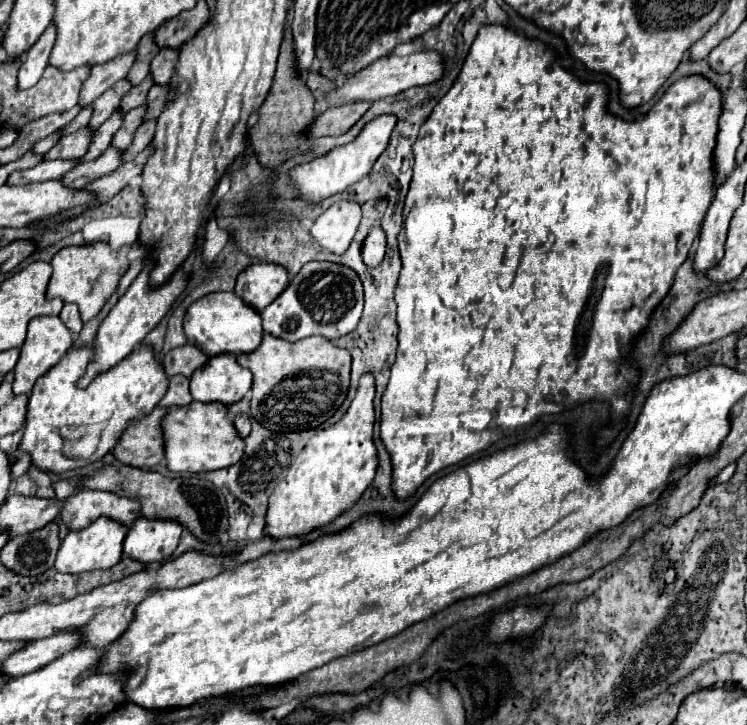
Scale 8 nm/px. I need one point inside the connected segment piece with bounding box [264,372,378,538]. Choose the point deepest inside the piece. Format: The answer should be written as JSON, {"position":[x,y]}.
{"position":[335,467]}

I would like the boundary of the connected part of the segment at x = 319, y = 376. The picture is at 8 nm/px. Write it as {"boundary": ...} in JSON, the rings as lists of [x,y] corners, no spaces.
{"boundary":[[[264,334],[262,344],[254,352],[238,354],[236,360],[254,374],[252,400],[250,400],[252,418],[264,424],[264,428],[272,428],[276,432],[306,430],[324,424],[334,414],[332,410],[344,402],[350,386],[350,352],[338,348],[334,342],[328,342],[328,338],[324,336],[310,336],[298,342],[286,342],[280,340],[278,336]]]}

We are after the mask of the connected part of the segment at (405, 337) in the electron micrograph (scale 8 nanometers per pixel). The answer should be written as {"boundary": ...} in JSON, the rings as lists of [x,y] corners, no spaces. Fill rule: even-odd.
{"boundary":[[[484,24],[478,30],[452,88],[434,106],[432,116],[428,116],[428,120],[420,126],[418,140],[412,146],[414,174],[404,202],[404,228],[398,238],[402,256],[402,272],[396,290],[400,344],[390,382],[382,394],[380,418],[380,436],[392,456],[392,488],[398,498],[410,496],[428,476],[488,448],[494,440],[512,432],[512,428],[528,426],[542,414],[568,410],[576,402],[584,402],[588,398],[610,400],[616,414],[614,426],[598,434],[596,446],[610,444],[622,428],[630,408],[630,400],[622,398],[630,392],[630,386],[636,384],[638,378],[636,366],[626,360],[626,352],[622,350],[648,326],[652,308],[660,304],[672,286],[674,274],[686,260],[692,242],[700,232],[704,212],[712,202],[716,182],[714,148],[718,118],[722,112],[722,92],[714,82],[700,74],[682,76],[664,92],[644,118],[626,124],[620,116],[608,114],[608,98],[610,88],[604,82],[582,82],[570,70],[562,68],[554,46],[528,38],[526,34],[502,24]]]}

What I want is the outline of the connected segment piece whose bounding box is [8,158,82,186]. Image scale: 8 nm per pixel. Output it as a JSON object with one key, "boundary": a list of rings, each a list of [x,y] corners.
{"boundary":[[[44,160],[34,168],[28,170],[20,170],[10,174],[8,184],[12,186],[22,186],[22,184],[32,184],[32,182],[44,182],[44,180],[52,180],[52,178],[62,178],[66,172],[70,172],[72,168],[76,168],[82,160]]]}

